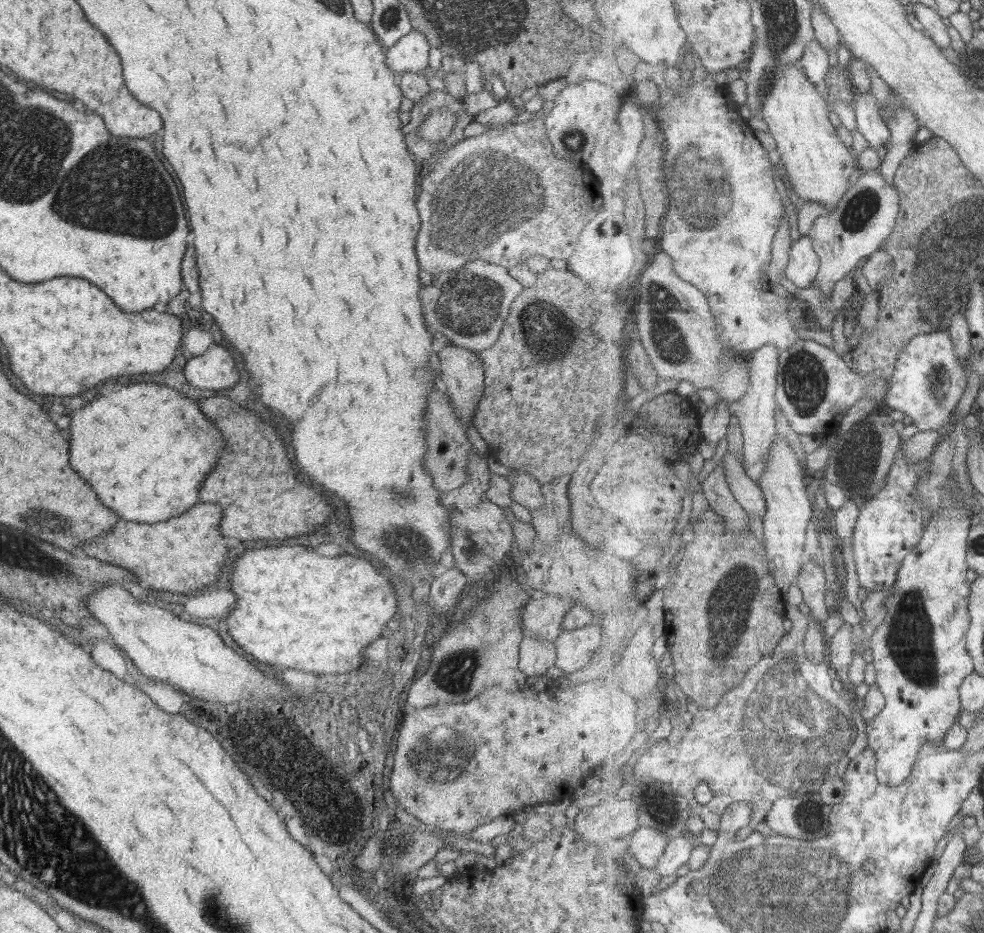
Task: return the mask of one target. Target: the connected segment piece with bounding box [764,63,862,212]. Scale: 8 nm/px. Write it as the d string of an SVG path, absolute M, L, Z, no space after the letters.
M784 63L776 71L771 89L764 119L790 171L793 193L826 204L827 212L837 209L852 188L852 174L862 169L854 148L840 138L839 128L830 118L833 109L823 87L808 76L801 63Z

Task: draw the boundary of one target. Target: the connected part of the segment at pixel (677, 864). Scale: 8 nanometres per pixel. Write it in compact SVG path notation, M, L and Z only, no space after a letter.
M686 832L671 842L666 855L662 857L662 863L658 864L654 870L660 874L661 878L677 875L682 866L690 863L697 846L700 846L699 837L692 832Z

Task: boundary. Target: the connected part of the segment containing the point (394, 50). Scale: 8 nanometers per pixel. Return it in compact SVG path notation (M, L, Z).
M410 31L385 51L387 65L398 76L408 71L423 74L428 66L430 48L424 34Z

